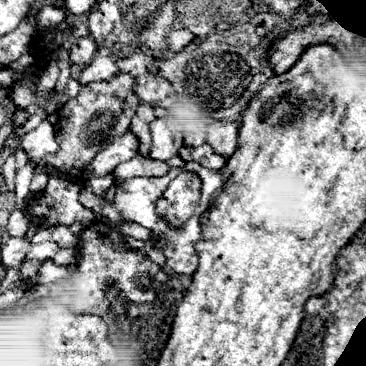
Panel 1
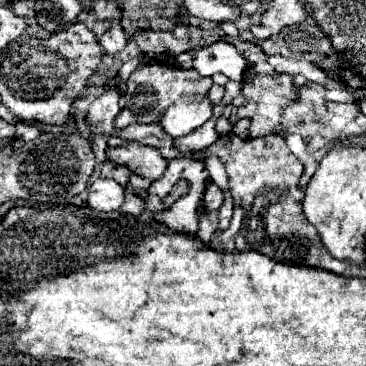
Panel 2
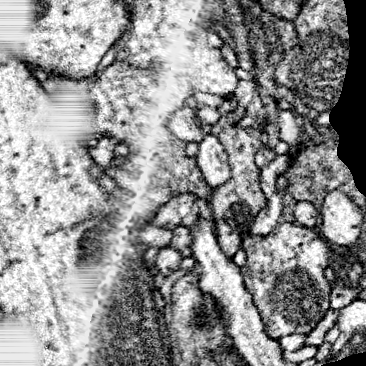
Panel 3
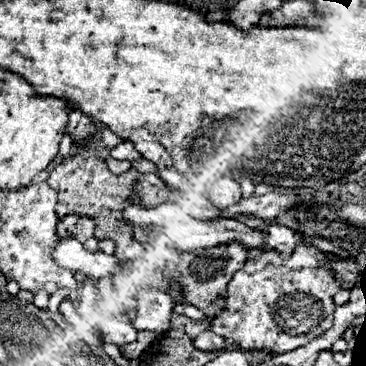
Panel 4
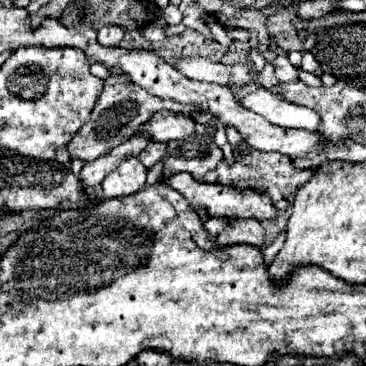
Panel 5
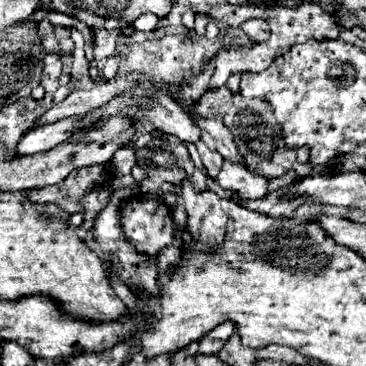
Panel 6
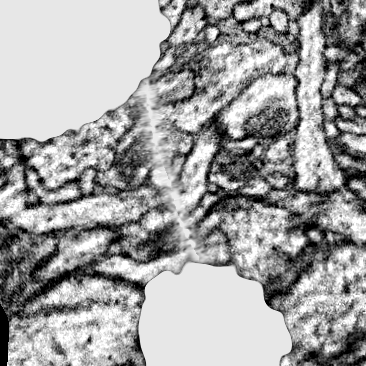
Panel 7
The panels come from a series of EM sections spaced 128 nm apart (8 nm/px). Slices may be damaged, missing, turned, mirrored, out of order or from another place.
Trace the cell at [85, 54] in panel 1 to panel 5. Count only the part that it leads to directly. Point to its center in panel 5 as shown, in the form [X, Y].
[108, 36]

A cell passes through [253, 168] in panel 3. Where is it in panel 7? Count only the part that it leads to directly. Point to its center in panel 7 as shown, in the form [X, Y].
[142, 146]

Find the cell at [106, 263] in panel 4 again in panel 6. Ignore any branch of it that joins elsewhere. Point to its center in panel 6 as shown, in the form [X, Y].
[39, 140]

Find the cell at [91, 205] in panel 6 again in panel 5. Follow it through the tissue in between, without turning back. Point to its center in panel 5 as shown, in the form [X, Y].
[223, 201]

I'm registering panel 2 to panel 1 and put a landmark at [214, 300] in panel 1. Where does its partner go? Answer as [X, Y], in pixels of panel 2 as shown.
[235, 292]

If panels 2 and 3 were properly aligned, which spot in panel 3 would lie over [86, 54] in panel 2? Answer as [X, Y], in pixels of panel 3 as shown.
[299, 246]

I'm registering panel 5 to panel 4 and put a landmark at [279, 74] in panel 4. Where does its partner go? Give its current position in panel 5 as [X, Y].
[91, 330]

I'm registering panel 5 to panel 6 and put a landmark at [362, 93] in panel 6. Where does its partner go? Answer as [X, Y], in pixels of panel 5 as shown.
[5, 104]

